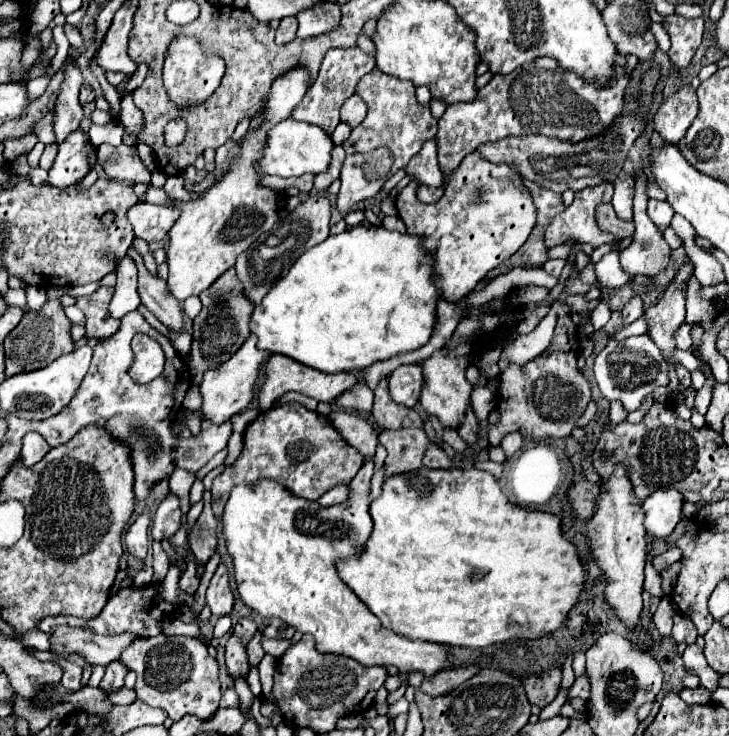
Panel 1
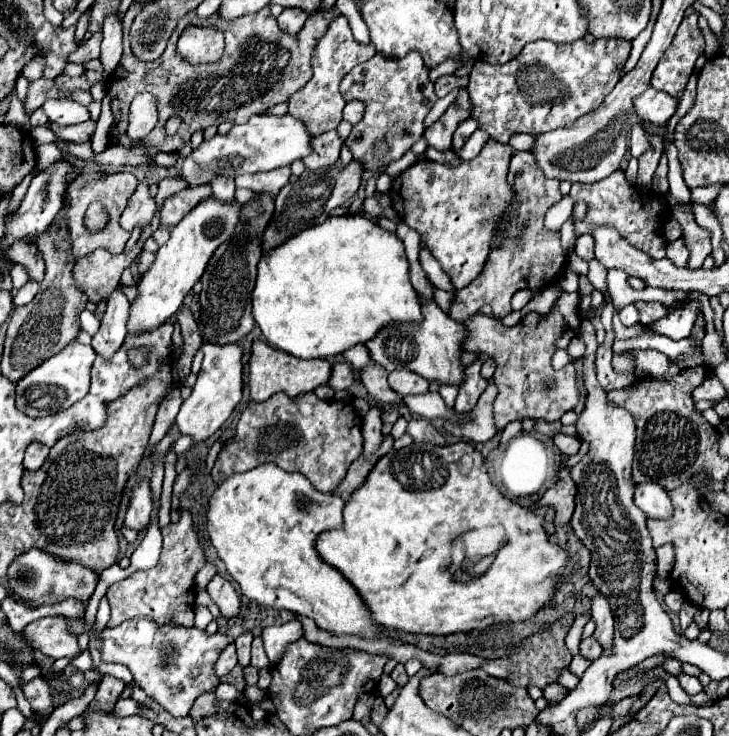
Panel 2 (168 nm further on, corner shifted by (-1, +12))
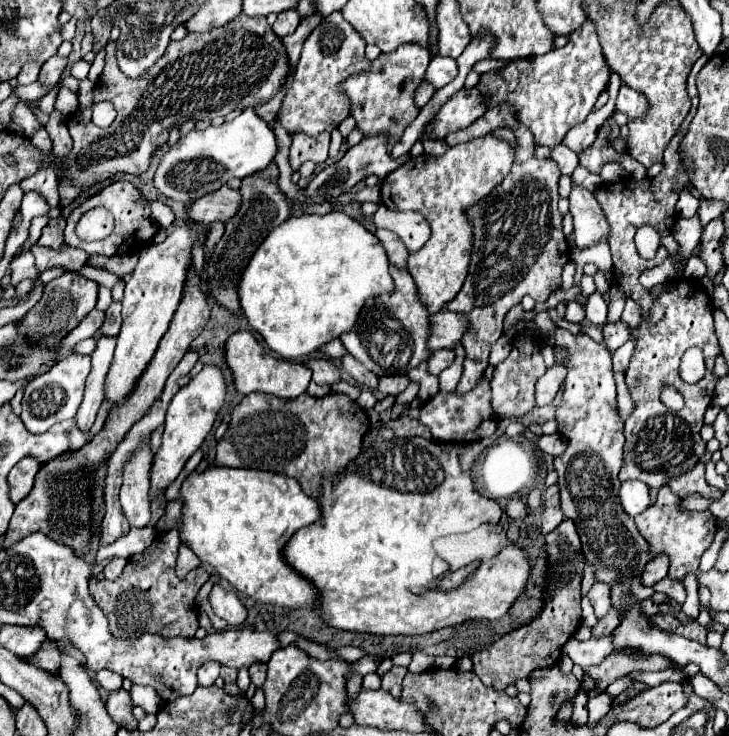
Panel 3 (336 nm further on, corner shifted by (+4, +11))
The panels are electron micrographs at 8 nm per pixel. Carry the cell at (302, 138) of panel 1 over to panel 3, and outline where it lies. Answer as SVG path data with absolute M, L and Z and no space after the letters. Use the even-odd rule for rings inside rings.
M244 109L232 121L226 121L218 127L210 125L206 129L194 129L182 135L178 143L170 145L160 157L160 165L154 175L154 187L168 199L190 203L206 193L212 193L214 189L220 189L230 177L242 179L266 169L276 151L278 147L274 131L254 113L254 109Z

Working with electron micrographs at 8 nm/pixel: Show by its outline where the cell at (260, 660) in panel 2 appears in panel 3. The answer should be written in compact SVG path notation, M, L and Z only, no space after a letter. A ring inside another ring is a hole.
M254 663L250 667L250 679L260 689L264 685L264 681L266 681L266 665L264 663Z

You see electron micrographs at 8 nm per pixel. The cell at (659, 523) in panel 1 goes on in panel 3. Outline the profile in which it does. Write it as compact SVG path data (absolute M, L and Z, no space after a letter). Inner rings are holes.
M624 481L624 483L620 485L618 499L620 499L622 509L624 509L630 517L646 511L646 507L650 505L648 487L646 487L642 481Z

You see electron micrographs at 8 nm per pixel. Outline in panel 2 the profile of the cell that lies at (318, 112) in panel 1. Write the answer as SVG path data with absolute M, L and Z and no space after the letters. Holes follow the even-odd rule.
M345 16L335 18L331 22L327 34L319 40L319 44L313 50L313 58L311 58L313 78L289 98L289 112L295 118L301 118L313 136L335 130L341 122L341 110L345 106L343 96L339 92L339 84L341 84L343 76L347 76L347 72L351 72L351 68L355 68L361 62L367 62L373 56L375 56L375 46L371 42L369 44L357 42L353 38L353 32L351 32Z

